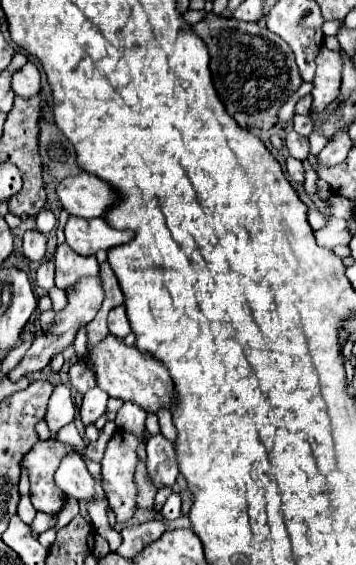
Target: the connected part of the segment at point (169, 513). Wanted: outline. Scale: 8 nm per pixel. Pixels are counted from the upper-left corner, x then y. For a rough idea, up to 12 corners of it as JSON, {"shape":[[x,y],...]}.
{"shape":[[172,493],[161,509],[161,519],[179,519],[182,500]]}

